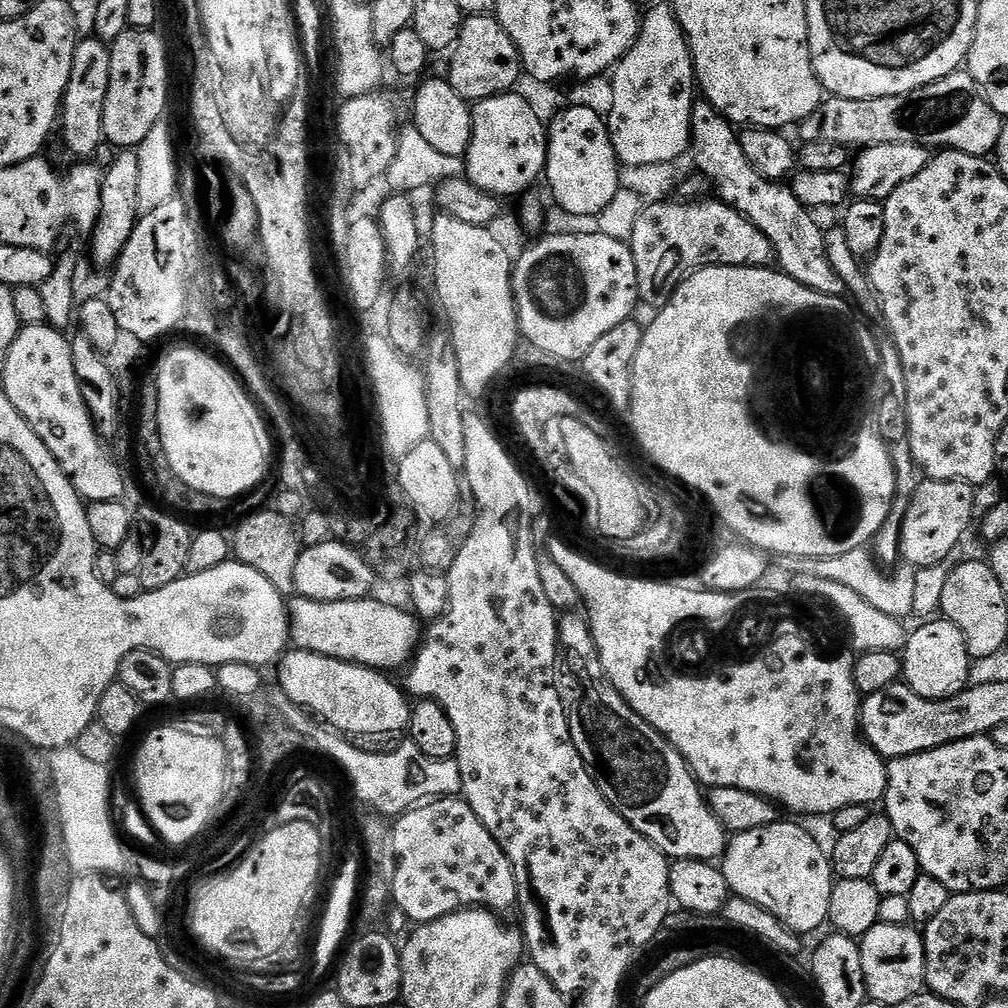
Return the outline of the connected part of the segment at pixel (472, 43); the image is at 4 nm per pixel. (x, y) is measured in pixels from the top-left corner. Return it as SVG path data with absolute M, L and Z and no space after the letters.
M495 15L469 16L458 34L458 42L450 50L452 61L448 64L446 79L457 94L466 101L475 102L502 96L516 87L522 74L520 55L506 30Z

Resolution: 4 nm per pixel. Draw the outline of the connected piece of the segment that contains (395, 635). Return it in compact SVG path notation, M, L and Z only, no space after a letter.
M297 595L295 599L296 601L291 601L288 610L288 626L291 643L302 651L317 652L332 659L346 660L352 664L361 664L377 670L400 667L403 669L411 661L422 639L422 628L419 628L421 625L411 611L403 612L402 609L395 608L392 604L383 604L380 600L365 598L322 602L321 600L307 600L301 595Z

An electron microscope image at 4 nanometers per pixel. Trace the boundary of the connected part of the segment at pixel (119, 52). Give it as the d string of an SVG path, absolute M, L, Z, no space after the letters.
M132 28L110 45L110 90L106 90L102 126L105 141L116 150L139 149L146 134L150 134L150 130L154 130L154 126L165 119L164 111L168 108L168 48L158 33L146 28Z

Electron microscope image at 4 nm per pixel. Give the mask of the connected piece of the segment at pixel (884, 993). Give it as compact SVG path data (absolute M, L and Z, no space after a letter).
M881 922L873 926L866 935L859 937L862 974L871 1003L894 1006L925 991L924 938L915 927L904 924Z

